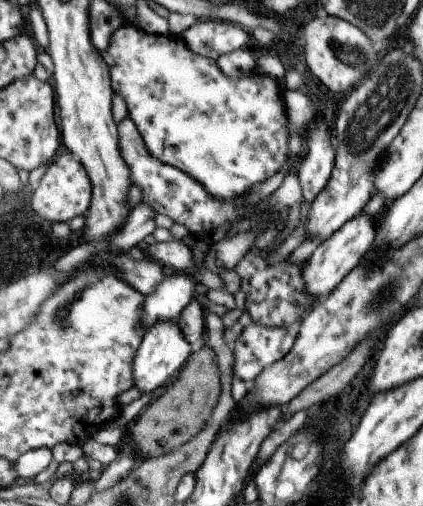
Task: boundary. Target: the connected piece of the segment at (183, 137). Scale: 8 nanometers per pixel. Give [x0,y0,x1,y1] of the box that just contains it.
[102,24,289,201]

